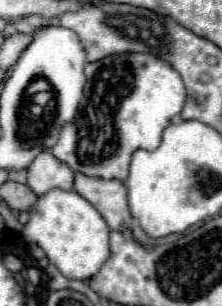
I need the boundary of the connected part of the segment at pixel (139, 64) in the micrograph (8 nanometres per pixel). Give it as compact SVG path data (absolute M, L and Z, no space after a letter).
M147 53L111 55L85 67L87 85L83 105L73 123L65 125L51 153L75 173L101 179L127 179L131 155L137 149L153 151L161 143L163 129L185 103L181 75L163 59Z

